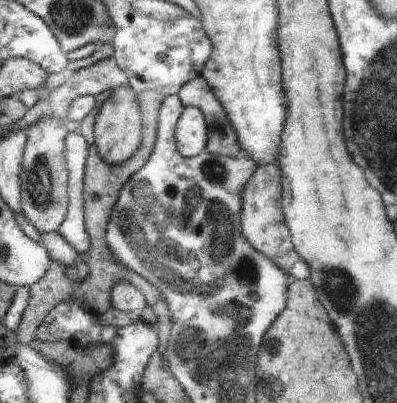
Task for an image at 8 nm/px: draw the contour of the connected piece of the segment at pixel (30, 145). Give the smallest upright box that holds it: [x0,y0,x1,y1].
[20,118,68,234]

